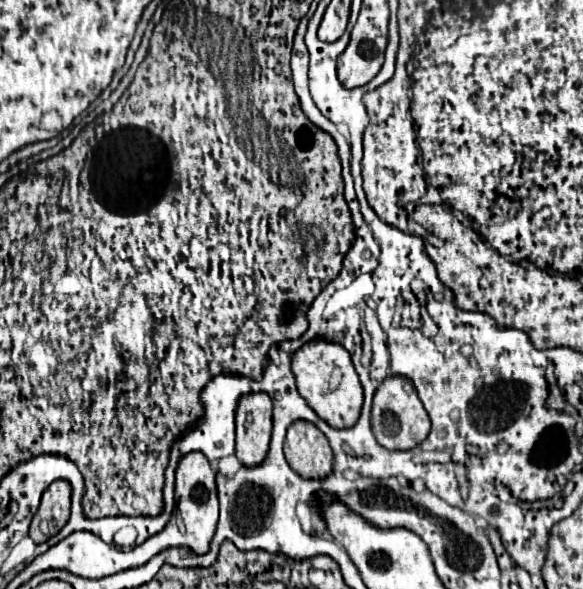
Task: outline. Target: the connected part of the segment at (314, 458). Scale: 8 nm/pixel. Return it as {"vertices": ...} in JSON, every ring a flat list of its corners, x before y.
{"vertices":[[296,420,290,424,284,456,302,478,322,478,332,472,332,448,312,422]]}

